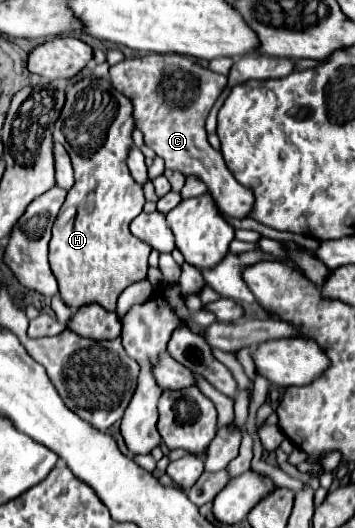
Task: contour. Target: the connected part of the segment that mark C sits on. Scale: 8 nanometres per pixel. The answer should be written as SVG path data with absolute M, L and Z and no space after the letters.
M149 53L145 57L125 59L113 65L109 75L113 87L131 99L135 127L143 131L145 145L165 161L165 167L177 169L185 177L193 175L201 179L221 213L239 219L247 217L255 201L253 191L231 177L223 155L209 145L205 133L205 119L227 85L227 77L213 73L191 57L177 57L173 53Z

